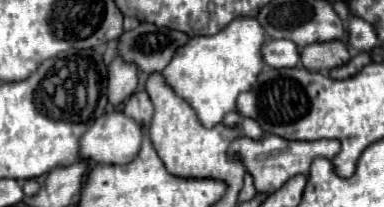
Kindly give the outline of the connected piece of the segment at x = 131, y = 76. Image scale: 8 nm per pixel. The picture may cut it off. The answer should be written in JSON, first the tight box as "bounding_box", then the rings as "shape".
{"bounding_box":[109,56,139,106],"shape":[[[119,56],[113,58],[113,62],[109,64],[109,102],[111,106],[121,104],[135,92],[137,78],[139,78],[139,68],[135,68],[135,64],[127,64],[125,60],[119,60]]]}

